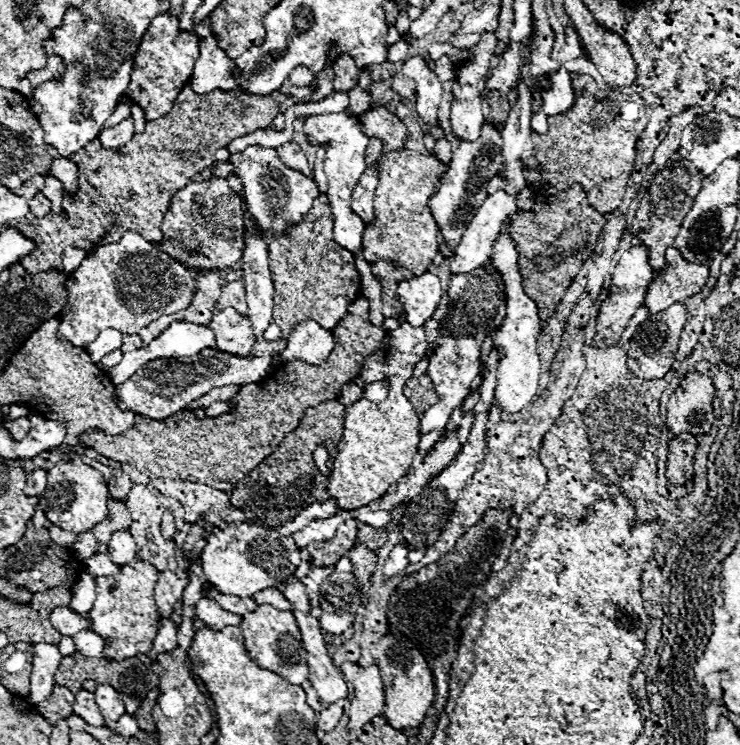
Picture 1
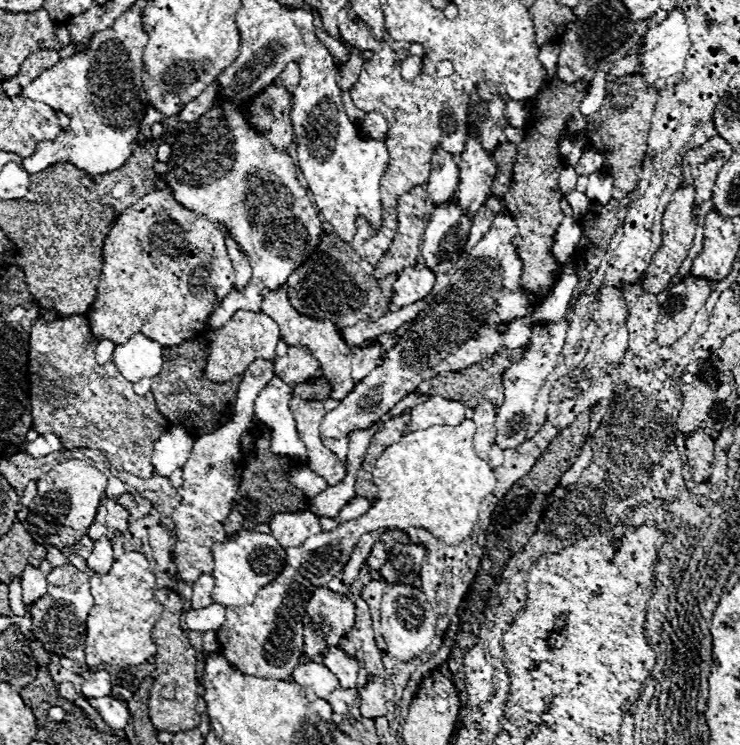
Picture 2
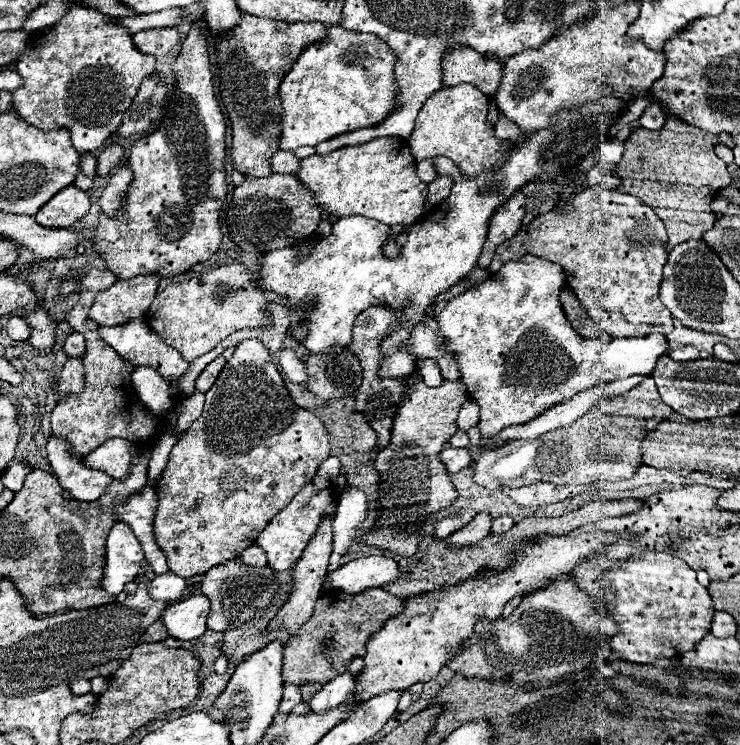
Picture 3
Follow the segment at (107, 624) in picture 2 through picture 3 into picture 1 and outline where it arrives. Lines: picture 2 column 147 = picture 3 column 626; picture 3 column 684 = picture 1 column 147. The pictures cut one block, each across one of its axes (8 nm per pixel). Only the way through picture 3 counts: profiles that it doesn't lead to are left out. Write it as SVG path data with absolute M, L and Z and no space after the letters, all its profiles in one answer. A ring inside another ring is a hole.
M140 562L140 570L132 566L122 566L114 576L98 576L96 578L96 600L90 610L92 630L108 640L106 658L108 660L126 660L142 652L152 650L152 640L158 632L158 606L154 600L154 586L158 580L158 570Z

